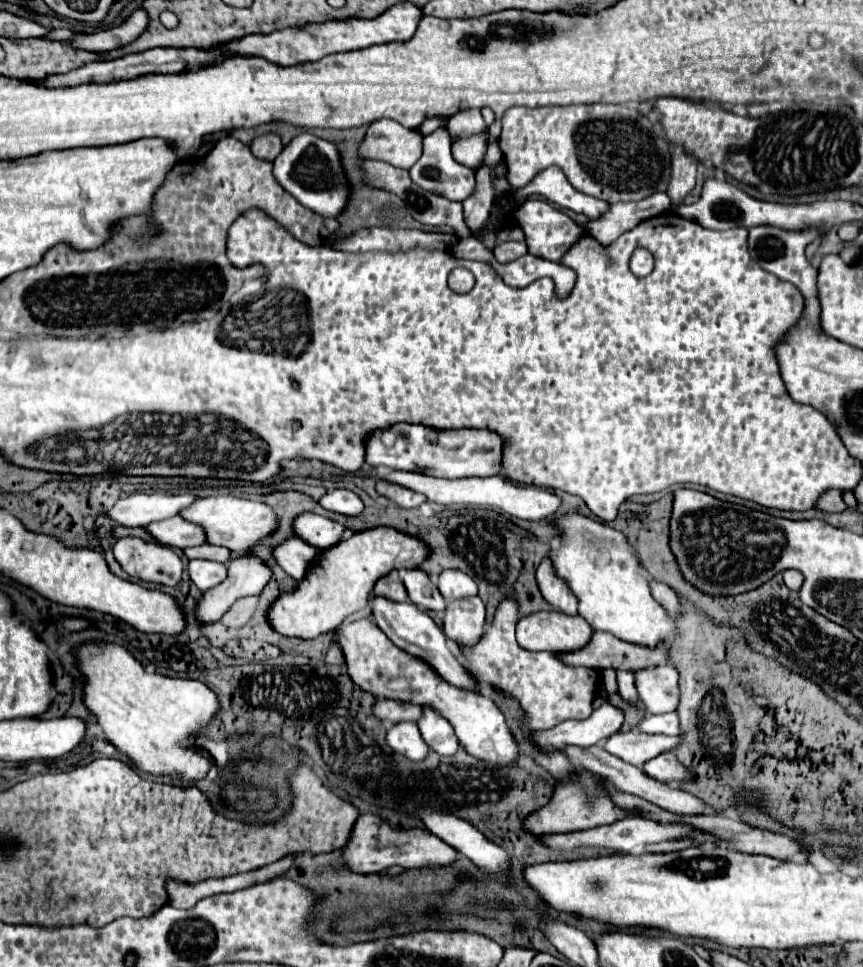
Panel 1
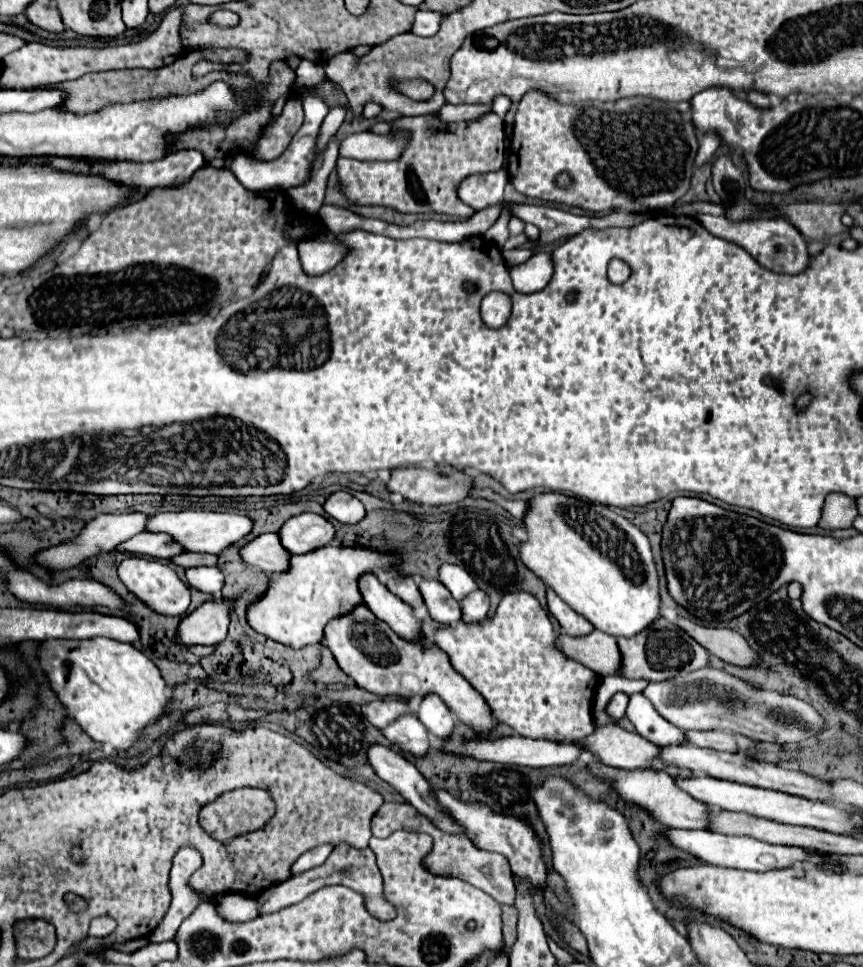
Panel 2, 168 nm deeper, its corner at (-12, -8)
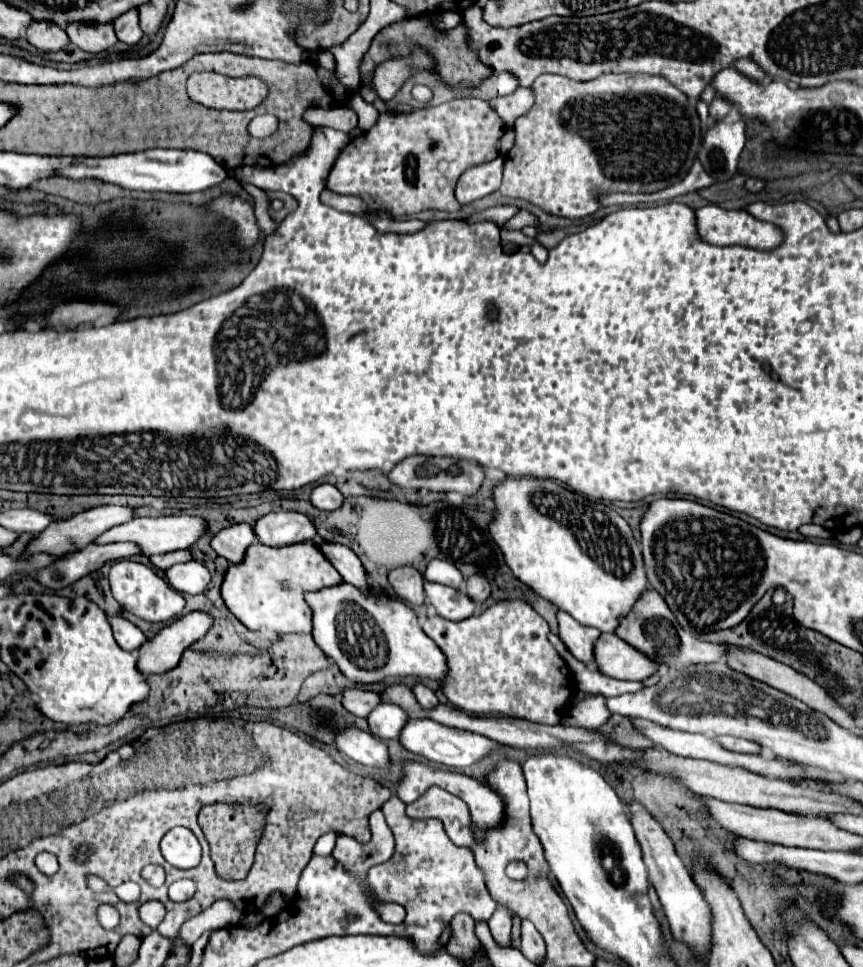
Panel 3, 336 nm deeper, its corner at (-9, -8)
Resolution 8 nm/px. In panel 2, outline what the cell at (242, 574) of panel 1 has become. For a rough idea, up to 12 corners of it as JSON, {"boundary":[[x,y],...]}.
{"boundary":[[202,603],[176,629],[180,645],[218,645],[230,603]]}

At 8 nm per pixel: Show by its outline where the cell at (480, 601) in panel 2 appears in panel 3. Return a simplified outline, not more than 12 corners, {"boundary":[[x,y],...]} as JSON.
{"boundary":[[487,579],[465,581],[465,593],[477,605],[485,603],[491,587]]}

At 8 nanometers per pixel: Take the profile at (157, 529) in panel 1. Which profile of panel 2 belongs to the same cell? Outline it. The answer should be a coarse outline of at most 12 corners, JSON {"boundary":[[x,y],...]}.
{"boundary":[[142,531],[116,551],[158,559],[184,549],[166,533]]}

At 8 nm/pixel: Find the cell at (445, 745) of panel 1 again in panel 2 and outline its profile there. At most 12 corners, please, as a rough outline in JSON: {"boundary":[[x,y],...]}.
{"boundary":[[428,693],[418,709],[426,729],[444,739],[454,719],[444,701]]}

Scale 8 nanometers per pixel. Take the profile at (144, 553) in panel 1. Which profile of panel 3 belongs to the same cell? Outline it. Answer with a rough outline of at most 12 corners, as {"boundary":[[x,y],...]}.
{"boundary":[[141,563],[109,571],[119,605],[151,623],[181,615],[183,595]]}

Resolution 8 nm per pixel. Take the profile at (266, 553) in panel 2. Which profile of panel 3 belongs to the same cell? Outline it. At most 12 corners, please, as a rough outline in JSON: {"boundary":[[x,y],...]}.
{"boundary":[[239,523],[223,529],[211,547],[241,563],[257,541],[253,527]]}

